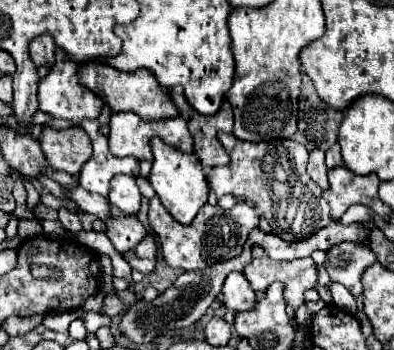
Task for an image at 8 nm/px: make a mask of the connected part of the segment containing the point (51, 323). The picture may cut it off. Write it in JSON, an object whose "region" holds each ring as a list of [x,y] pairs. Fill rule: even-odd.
{"region":[[[80,309],[78,311],[72,311],[72,313],[56,313],[56,315],[46,315],[42,325],[46,329],[52,329],[52,331],[68,331],[68,325],[80,317]]]}

